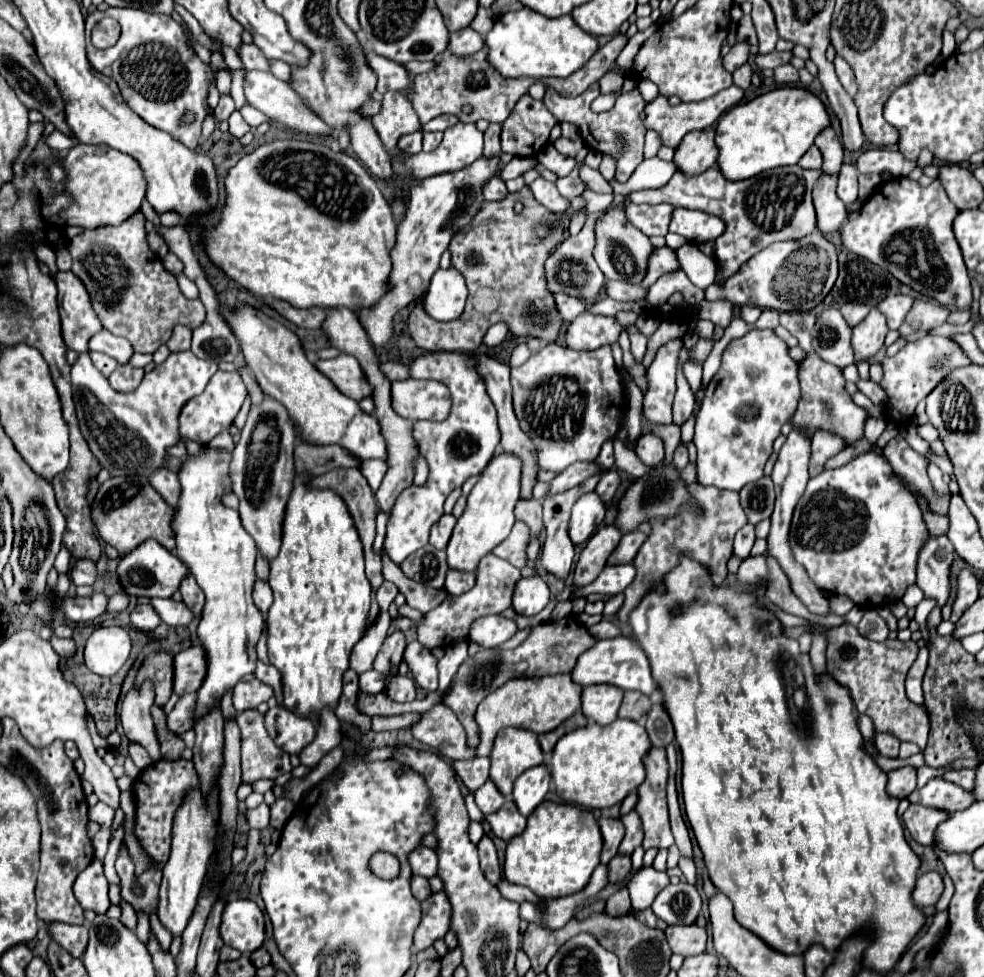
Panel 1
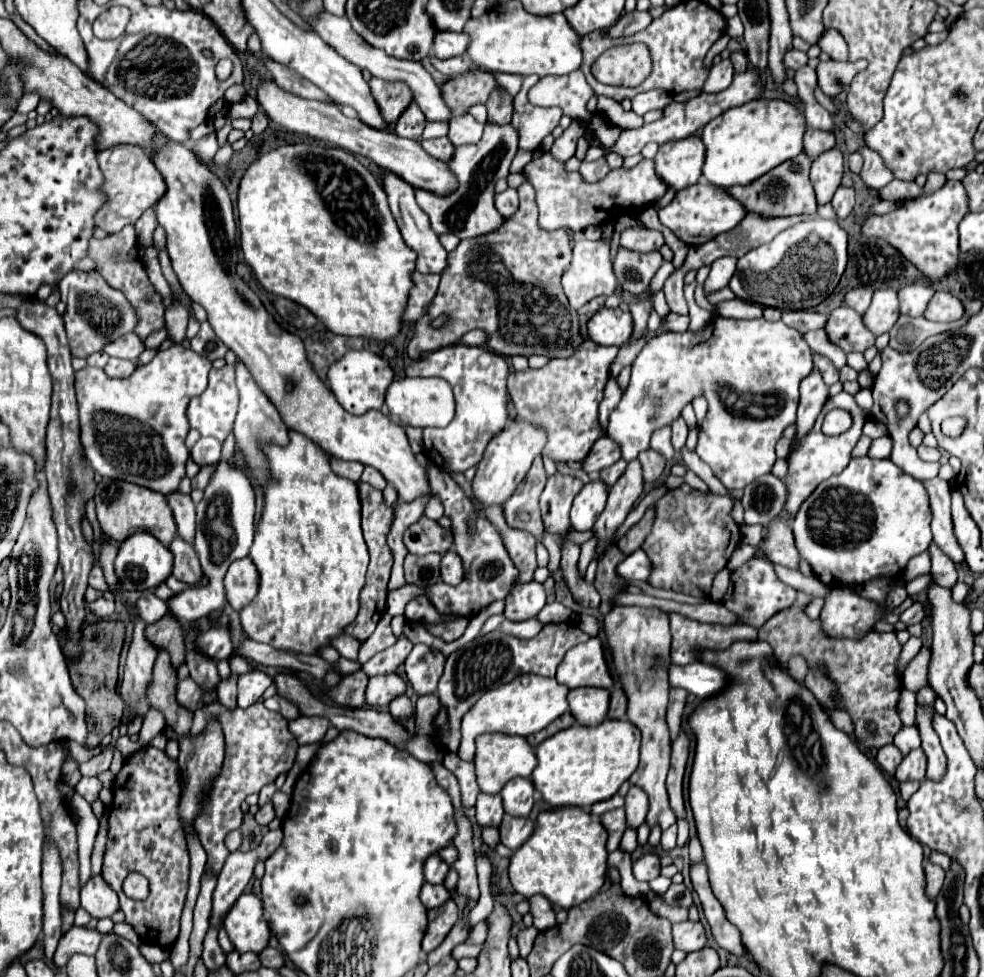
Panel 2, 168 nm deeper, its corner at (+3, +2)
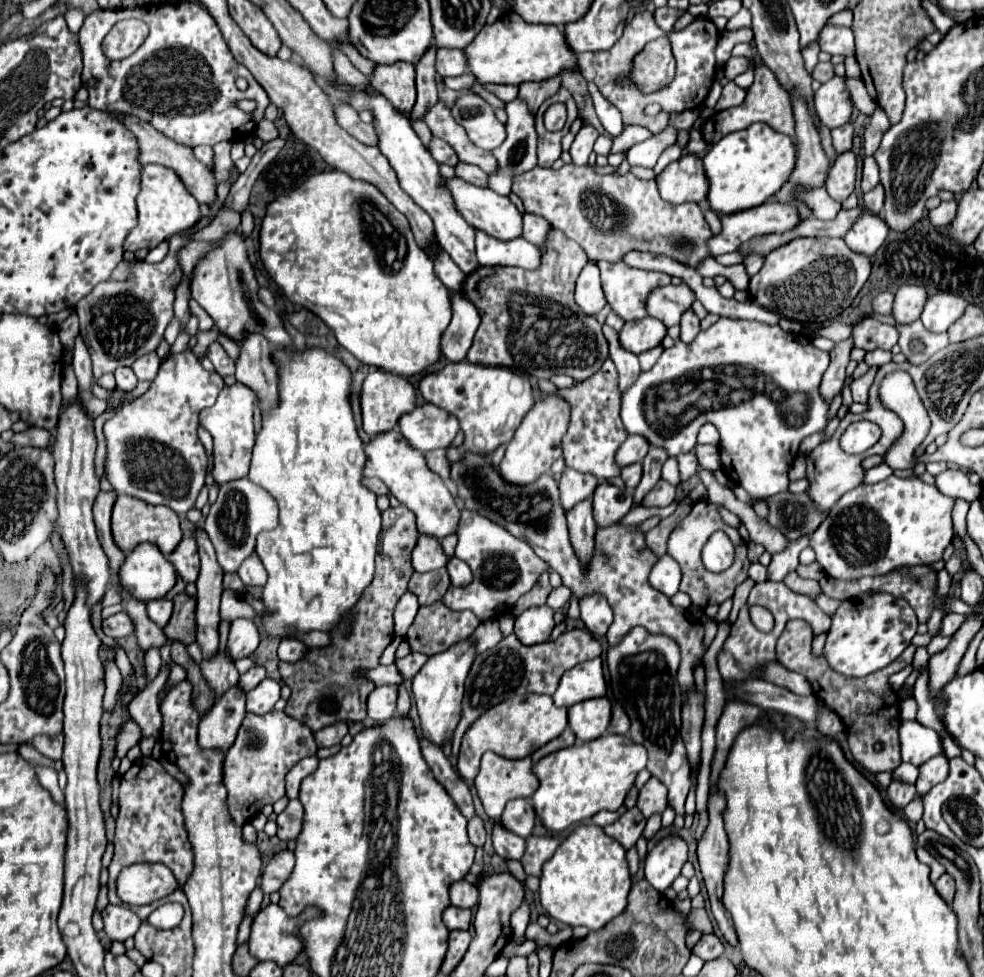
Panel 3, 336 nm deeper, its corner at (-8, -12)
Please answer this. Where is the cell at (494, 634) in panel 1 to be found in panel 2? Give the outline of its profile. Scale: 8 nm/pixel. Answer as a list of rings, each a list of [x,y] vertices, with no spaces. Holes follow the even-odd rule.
[[[537,618],[531,620],[523,620],[523,622],[511,622],[511,620],[503,620],[499,630],[507,636],[515,636],[515,638],[533,638],[539,630],[543,628],[541,622],[537,622]]]

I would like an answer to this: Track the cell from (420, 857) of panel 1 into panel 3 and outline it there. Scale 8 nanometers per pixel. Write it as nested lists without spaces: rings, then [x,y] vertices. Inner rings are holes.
[[[466,880],[454,882],[452,888],[450,888],[452,906],[458,906],[458,908],[474,908],[478,904],[478,898],[480,898],[478,888],[474,884],[466,882]]]

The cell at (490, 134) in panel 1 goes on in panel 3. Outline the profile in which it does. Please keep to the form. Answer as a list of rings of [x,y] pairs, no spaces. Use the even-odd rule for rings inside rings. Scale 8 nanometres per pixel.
[[[562,74],[552,76],[550,80],[520,84],[520,96],[530,104],[530,108],[538,110],[538,106],[540,106],[546,98],[554,96],[554,92],[558,92],[560,86],[562,86]]]

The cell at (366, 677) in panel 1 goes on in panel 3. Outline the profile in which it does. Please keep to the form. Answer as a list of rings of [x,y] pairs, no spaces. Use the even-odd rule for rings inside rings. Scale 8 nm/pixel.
[[[410,652],[406,658],[396,660],[396,666],[400,668],[400,672],[402,672],[402,676],[406,680],[412,680],[412,676],[416,676],[416,672],[426,664],[426,660],[428,660],[426,654],[422,654],[422,652],[416,652],[416,654]]]

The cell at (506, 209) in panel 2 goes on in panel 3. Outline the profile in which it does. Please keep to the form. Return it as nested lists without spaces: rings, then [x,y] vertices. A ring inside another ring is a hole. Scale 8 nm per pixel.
[[[524,214],[524,238],[526,240],[530,240],[532,244],[538,244],[540,248],[544,248],[548,230],[550,230],[550,224],[542,216]]]

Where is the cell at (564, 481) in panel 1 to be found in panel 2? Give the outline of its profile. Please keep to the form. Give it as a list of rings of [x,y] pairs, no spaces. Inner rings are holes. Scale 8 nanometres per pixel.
[[[603,436],[593,444],[593,448],[589,450],[587,458],[581,464],[585,474],[599,474],[603,468],[613,466],[617,460],[621,460],[619,446],[611,438]]]

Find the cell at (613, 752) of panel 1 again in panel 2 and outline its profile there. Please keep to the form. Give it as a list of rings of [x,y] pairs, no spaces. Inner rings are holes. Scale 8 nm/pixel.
[[[605,720],[599,726],[571,726],[541,742],[535,750],[539,764],[531,778],[535,788],[551,806],[589,808],[609,800],[629,780],[639,764],[641,734],[629,720]]]

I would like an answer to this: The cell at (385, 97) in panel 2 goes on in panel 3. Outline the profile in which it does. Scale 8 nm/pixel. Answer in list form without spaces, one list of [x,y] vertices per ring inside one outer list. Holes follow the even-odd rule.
[[[376,64],[372,78],[372,86],[382,92],[394,108],[412,110],[416,100],[416,84],[414,84],[414,66],[402,64]]]

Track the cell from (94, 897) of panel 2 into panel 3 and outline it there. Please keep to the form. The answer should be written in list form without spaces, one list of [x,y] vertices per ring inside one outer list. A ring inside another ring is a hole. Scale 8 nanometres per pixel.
[[[108,904],[102,912],[104,918],[104,932],[112,942],[124,942],[126,938],[134,936],[140,928],[140,918],[128,906],[114,906]]]

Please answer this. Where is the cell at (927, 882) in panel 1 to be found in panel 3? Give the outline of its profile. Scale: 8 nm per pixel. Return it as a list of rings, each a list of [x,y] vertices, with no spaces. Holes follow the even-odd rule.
[[[942,874],[942,876],[936,880],[934,886],[936,886],[938,894],[944,898],[944,902],[946,902],[946,904],[952,904],[952,898],[954,898],[954,880],[952,880],[952,876]]]

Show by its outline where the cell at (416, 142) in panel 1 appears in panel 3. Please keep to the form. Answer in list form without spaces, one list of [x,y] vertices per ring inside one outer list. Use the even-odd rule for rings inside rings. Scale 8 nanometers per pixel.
[[[432,42],[432,46],[426,50],[426,56],[422,56],[422,60],[418,60],[416,64],[416,88],[418,88],[418,98],[416,104],[412,108],[412,118],[420,120],[428,108],[432,108],[438,102],[438,94],[436,94],[436,70],[434,70],[434,54],[436,54],[436,44]]]

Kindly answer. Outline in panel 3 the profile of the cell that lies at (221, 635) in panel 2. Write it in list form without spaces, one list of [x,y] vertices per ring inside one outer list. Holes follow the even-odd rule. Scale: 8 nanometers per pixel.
[[[248,618],[232,620],[230,636],[228,636],[228,650],[234,660],[250,656],[258,648],[258,642],[260,642],[260,632],[254,620],[248,620]]]

